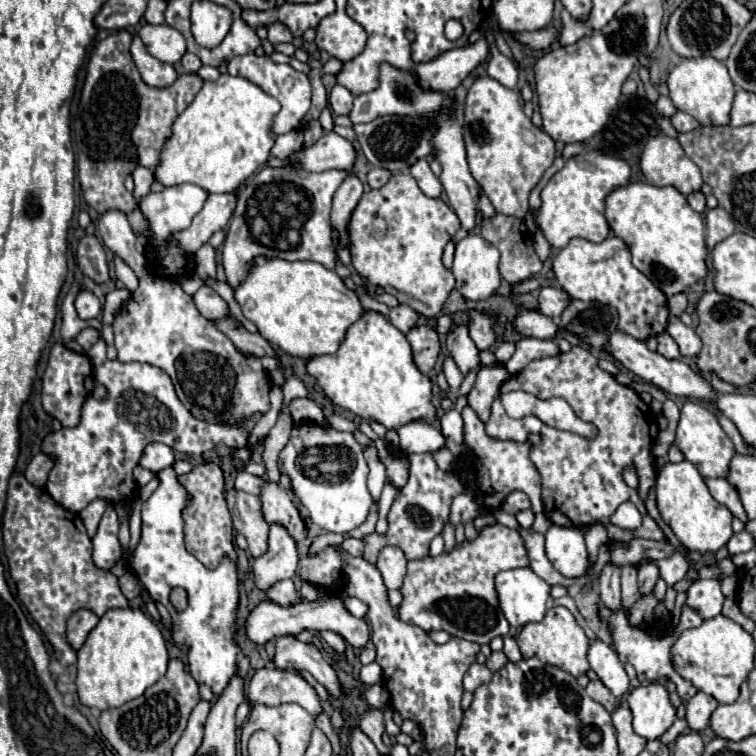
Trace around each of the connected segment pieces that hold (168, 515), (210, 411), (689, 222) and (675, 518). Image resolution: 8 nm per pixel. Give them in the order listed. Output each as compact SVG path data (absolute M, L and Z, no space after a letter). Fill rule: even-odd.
M164 468L156 474L160 480L154 494L142 504L142 538L128 568L144 582L152 600L162 602L174 622L174 642L186 644L190 674L198 684L208 684L218 696L230 676L236 670L236 656L240 648L234 642L236 634L236 606L238 606L238 572L236 566L224 558L216 570L204 568L188 550L184 548L184 520L182 510L188 502L188 492L178 484L178 476L172 468ZM182 586L188 592L190 606L184 612L176 612L168 600L172 588Z
M142 276L140 286L132 292L126 306L114 318L114 346L118 350L120 362L148 362L162 368L174 382L176 394L182 404L200 420L214 424L236 422L238 418L250 418L254 412L266 412L270 408L268 392L270 380L264 372L260 358L242 354L234 342L222 334L210 320L200 316L198 308L192 302L192 296L186 294L178 282L170 282L158 276Z
M630 182L612 190L604 204L606 222L610 230L630 248L634 266L644 276L648 276L668 298L688 290L694 282L706 276L708 250L704 220L688 206L686 198L676 188L658 188L646 182Z
M682 460L678 464L666 462L664 468L658 472L656 480L656 506L660 512L660 518L670 526L674 536L690 550L690 552L716 552L732 536L732 514L728 508L718 504L712 494L708 492L708 486L694 464Z

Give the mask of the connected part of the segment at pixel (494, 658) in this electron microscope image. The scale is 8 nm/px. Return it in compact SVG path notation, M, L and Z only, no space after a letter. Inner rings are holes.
M492 652L490 658L486 660L486 666L488 666L492 672L496 672L496 670L500 670L506 662L508 662L508 658L504 656L504 652Z

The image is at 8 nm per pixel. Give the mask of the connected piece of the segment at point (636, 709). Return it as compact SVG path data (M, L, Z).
M660 684L634 688L626 702L634 716L634 732L646 740L660 738L676 720L676 710L668 700L668 690Z

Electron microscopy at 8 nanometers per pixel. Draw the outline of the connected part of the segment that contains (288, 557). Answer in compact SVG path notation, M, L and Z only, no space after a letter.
M272 524L268 536L268 550L260 558L254 558L252 562L256 588L266 592L276 582L294 578L296 570L298 570L296 542L288 536L288 532L282 526Z

